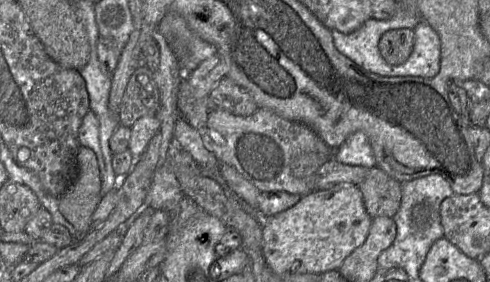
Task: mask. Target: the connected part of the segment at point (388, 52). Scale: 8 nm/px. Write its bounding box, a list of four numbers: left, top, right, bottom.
[379,29,414,65]

